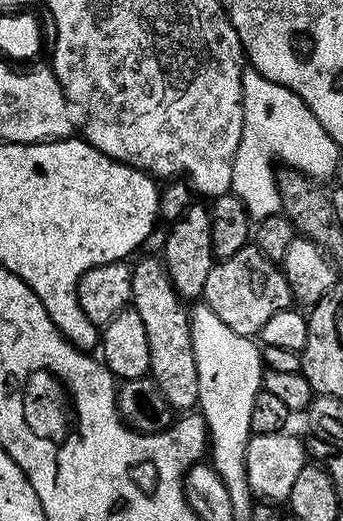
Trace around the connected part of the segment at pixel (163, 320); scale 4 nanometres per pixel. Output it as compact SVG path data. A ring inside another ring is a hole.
M144 257L132 265L131 308L142 315L146 327L146 339L150 339L150 367L152 382L162 391L166 403L174 411L192 411L199 399L198 372L194 363L189 325L189 306L176 294L168 272L159 260Z

